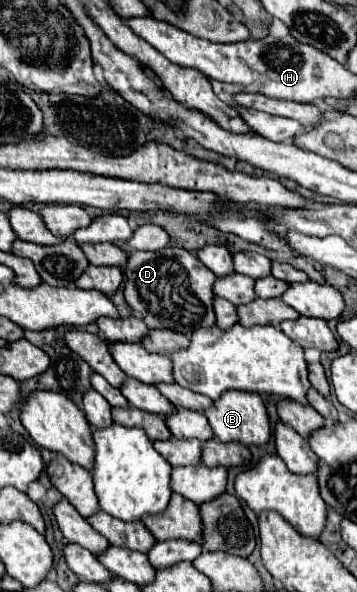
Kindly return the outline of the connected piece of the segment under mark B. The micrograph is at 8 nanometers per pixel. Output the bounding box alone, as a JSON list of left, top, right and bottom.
[203,392,271,446]

